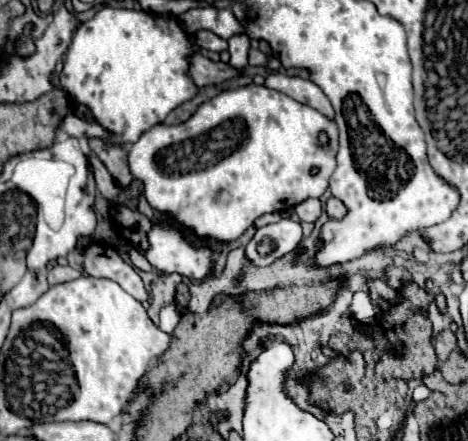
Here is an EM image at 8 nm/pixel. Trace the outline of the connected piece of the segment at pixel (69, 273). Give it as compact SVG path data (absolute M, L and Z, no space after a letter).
M57 265L57 267L51 269L51 273L53 273L53 277L57 279L57 283L65 283L65 281L71 281L71 279L77 279L77 277L79 277L79 271L71 269L69 265L67 265L67 267Z

